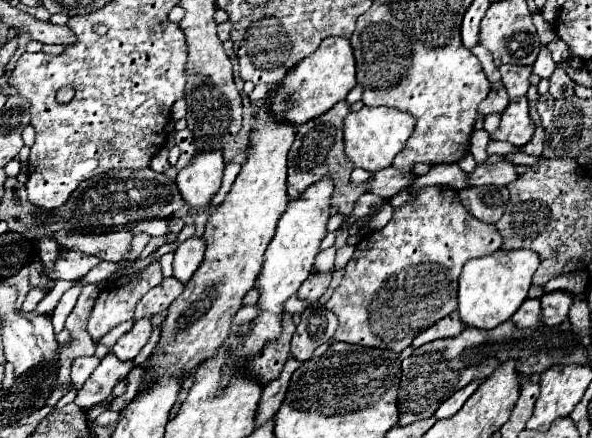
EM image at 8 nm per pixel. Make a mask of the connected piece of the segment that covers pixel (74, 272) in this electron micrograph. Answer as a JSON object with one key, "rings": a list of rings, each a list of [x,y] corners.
{"rings":[[[65,252],[57,256],[57,264],[53,270],[43,268],[43,274],[47,274],[53,280],[69,280],[69,282],[77,282],[81,280],[91,268],[99,266],[101,260],[97,256],[91,254],[83,254],[83,252]]]}

